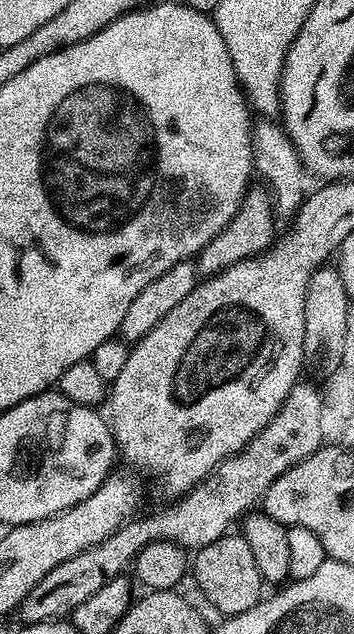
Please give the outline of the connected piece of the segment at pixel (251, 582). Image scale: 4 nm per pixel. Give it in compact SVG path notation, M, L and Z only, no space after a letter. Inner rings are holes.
M229 534L218 538L216 542L210 542L210 546L195 549L190 572L193 577L196 575L196 584L201 594L221 612L221 617L242 614L262 599L260 571L243 535Z

